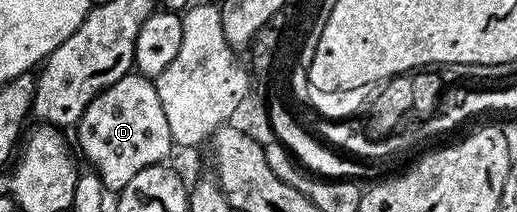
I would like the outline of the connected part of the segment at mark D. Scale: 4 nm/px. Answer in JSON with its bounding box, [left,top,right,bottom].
[77,74,173,194]

